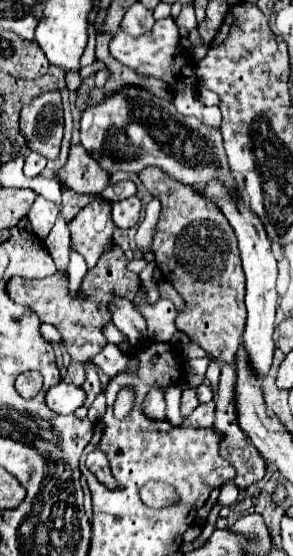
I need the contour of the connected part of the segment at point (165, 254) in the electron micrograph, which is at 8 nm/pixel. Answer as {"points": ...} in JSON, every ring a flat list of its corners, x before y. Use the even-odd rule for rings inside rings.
{"points":[[147,167,139,173,139,181,149,189,153,197,161,201,161,217,157,221,157,229,153,235,153,243,149,251,153,251,157,267,161,269,163,277,175,287,175,291,183,297,185,309,177,315,175,327,177,331,185,333,191,341,199,343,207,355,217,363,233,363,237,347,241,345,241,335,247,319,245,309,245,275,239,263,239,249,237,237,225,219,225,215,207,199,199,197,191,187,185,187,171,177,167,177,157,167]]}

